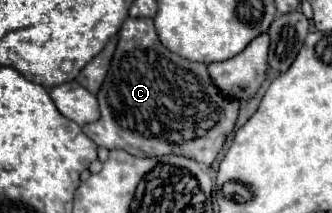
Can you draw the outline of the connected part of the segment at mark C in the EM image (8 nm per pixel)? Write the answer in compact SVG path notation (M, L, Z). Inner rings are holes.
M128 17L120 29L116 53L106 75L106 81L98 93L100 119L96 123L84 125L82 131L98 145L106 149L124 149L138 157L162 157L162 155L182 155L194 159L206 167L212 165L216 155L222 151L226 137L232 133L242 101L222 97L220 89L212 83L206 63L188 61L172 51L168 51L156 31L150 17Z

